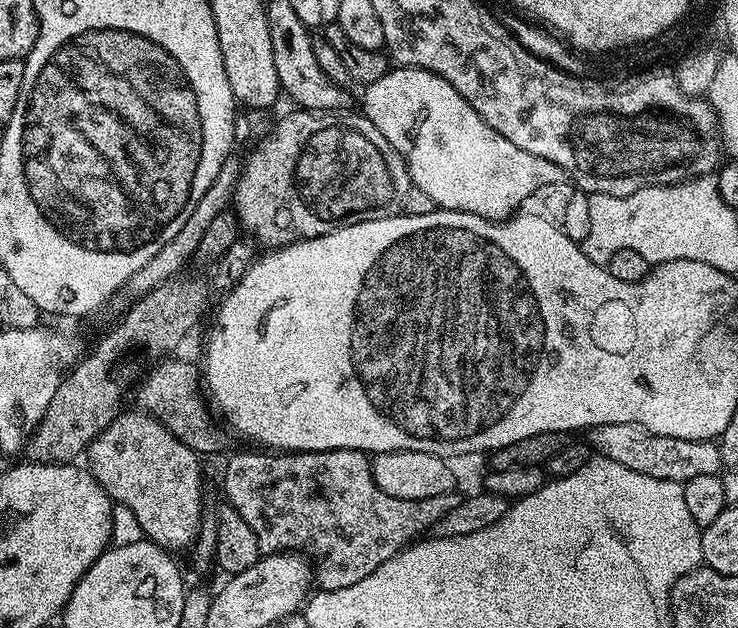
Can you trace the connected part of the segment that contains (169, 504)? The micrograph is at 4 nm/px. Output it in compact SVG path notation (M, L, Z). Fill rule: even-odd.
M121 411L109 428L94 437L86 453L87 467L117 505L129 507L137 516L147 539L165 552L179 554L183 548L191 544L193 547L202 531L200 519L204 516L204 472L200 469L201 457L147 412L131 411Z

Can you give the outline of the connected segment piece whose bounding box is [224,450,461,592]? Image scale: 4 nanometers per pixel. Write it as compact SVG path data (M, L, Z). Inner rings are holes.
M355 450L287 454L255 451L240 452L229 458L224 468L227 503L238 510L238 514L246 518L250 530L258 534L261 553L294 552L311 558L314 561L314 580L321 592L342 590L346 586L354 586L354 582L362 582L362 578L374 574L382 562L394 558L394 554L431 533L434 522L446 518L446 514L450 514L461 500L452 492L417 500L394 498L374 482L371 459Z

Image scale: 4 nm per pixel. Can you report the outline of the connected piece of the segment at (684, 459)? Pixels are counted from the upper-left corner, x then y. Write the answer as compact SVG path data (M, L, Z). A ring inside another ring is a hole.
M634 422L597 424L587 436L587 443L597 457L618 462L618 466L626 466L626 470L638 470L638 474L646 474L650 478L662 478L683 484L685 480L699 478L701 474L718 476L722 471L720 445L711 440L670 438L654 434L646 430L646 426L638 426Z

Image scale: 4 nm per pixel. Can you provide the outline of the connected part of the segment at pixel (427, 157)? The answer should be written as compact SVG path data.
M396 66L378 78L378 82L367 85L363 92L363 115L374 122L374 126L382 130L382 138L386 138L386 142L398 150L406 162L408 177L412 179L413 185L425 194L430 194L437 209L473 212L485 216L487 220L502 220L511 217L519 209L516 207L523 200L530 199L539 188L544 188L547 184L560 186L565 183L565 174L548 170L548 162L544 168L540 168L538 154L524 150L524 156L512 156L512 144L508 144L506 138L488 140L488 128L484 124L472 124L472 116L464 116L466 98L462 98L462 94L458 94L458 90L454 90L446 78L430 70Z

